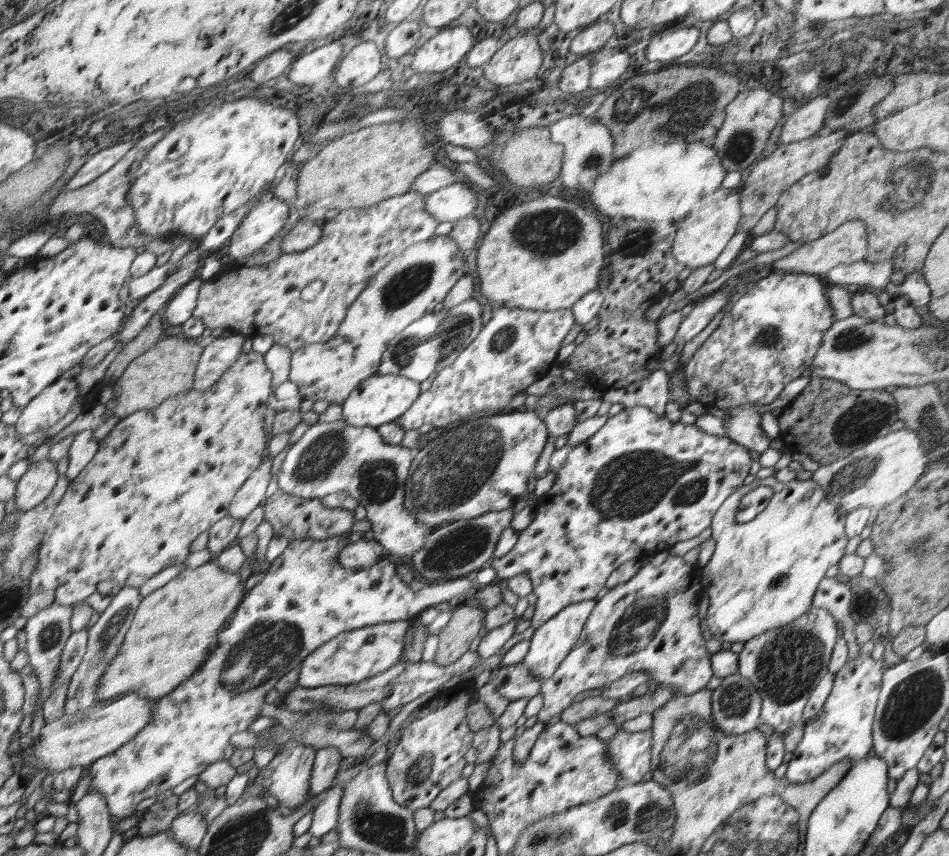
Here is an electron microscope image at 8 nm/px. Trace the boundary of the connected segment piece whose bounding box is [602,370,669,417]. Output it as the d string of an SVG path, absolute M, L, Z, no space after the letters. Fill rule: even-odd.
M656 370L643 380L605 392L602 399L610 404L623 404L625 408L647 406L664 417L669 399L668 383L669 375L664 370Z

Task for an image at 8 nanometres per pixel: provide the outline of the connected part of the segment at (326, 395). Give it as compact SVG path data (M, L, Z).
M436 236L427 242L418 242L409 247L403 254L396 257L388 266L376 274L372 282L368 281L368 290L360 294L360 302L348 310L348 322L340 328L340 338L332 342L314 343L306 345L291 354L289 380L298 385L299 398L327 400L329 404L342 404L358 386L368 378L379 373L382 365L383 353L397 334L400 334L408 324L434 312L434 307L447 299L456 282L460 281L470 270L467 256L462 248L450 236Z

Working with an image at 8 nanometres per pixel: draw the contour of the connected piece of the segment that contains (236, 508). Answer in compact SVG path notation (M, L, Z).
M272 457L264 458L264 464L259 465L255 472L247 478L246 484L238 491L230 507L230 517L243 523L252 510L262 505L262 500L266 500L264 494L266 494L270 480L272 459Z

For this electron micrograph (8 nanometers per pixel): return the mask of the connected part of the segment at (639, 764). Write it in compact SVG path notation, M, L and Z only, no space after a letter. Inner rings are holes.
M618 726L618 734L607 740L609 762L621 773L621 783L636 785L651 772L651 749L654 745L652 729L643 732L626 732L626 726Z

